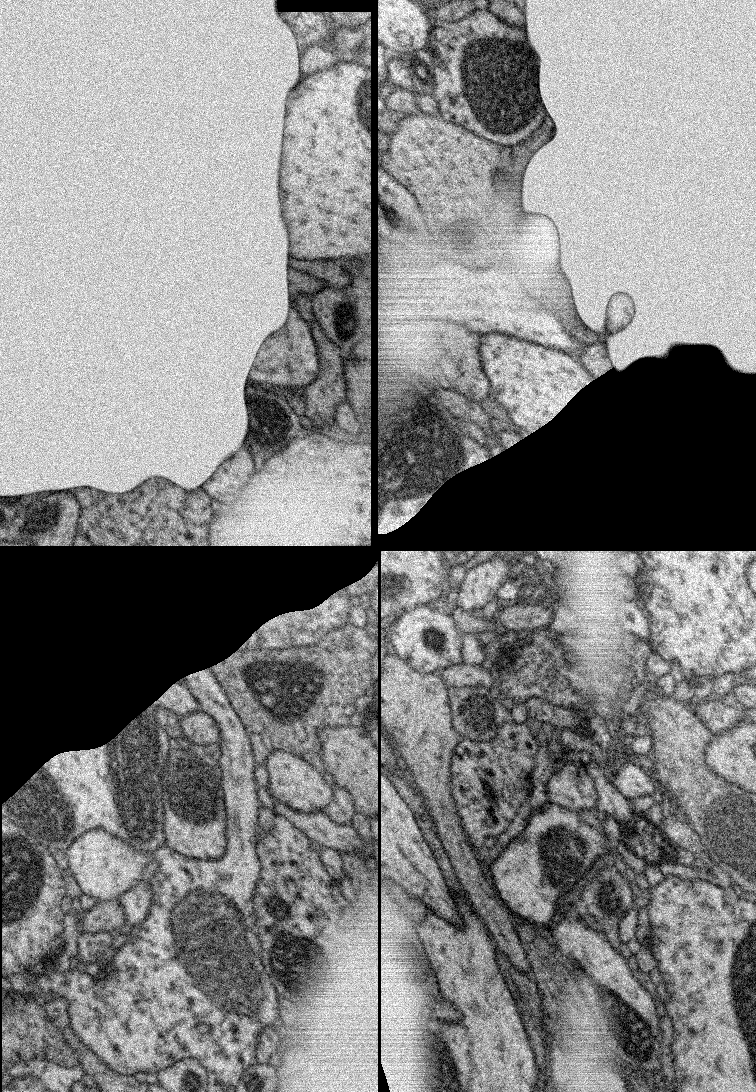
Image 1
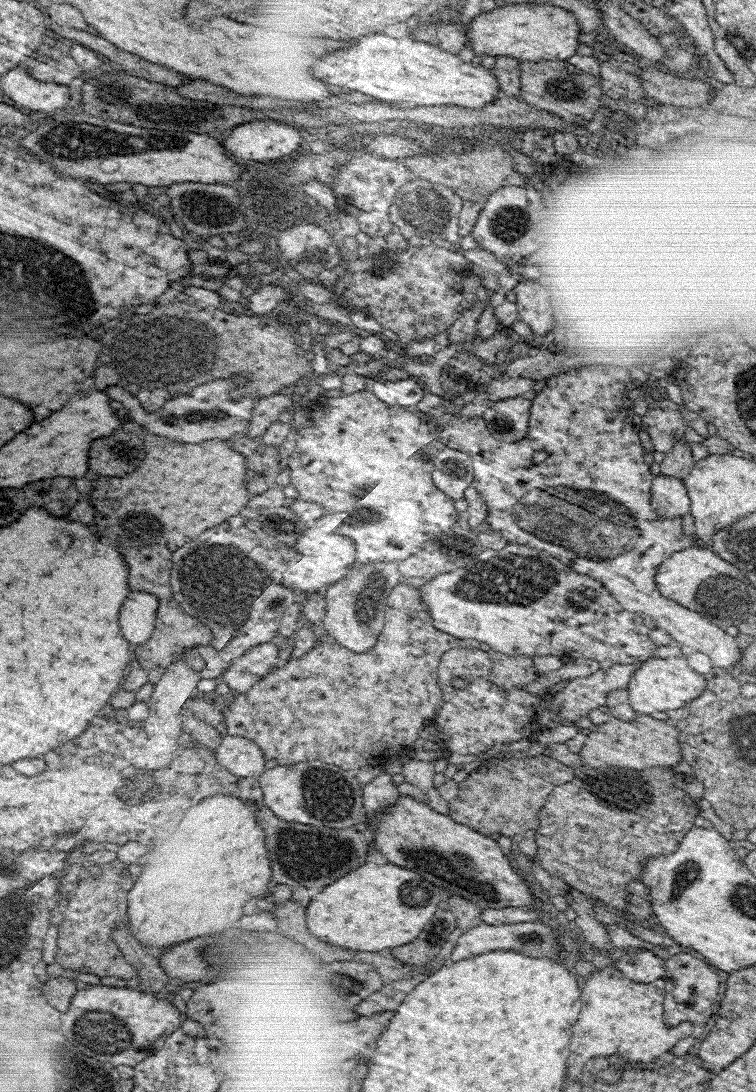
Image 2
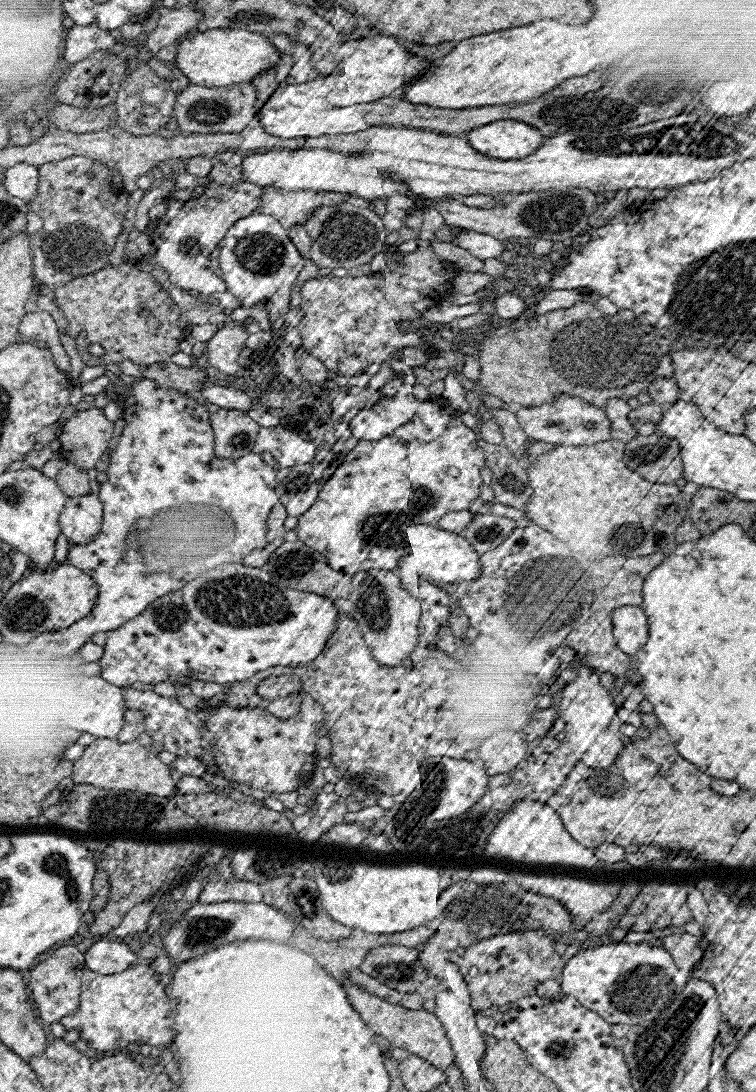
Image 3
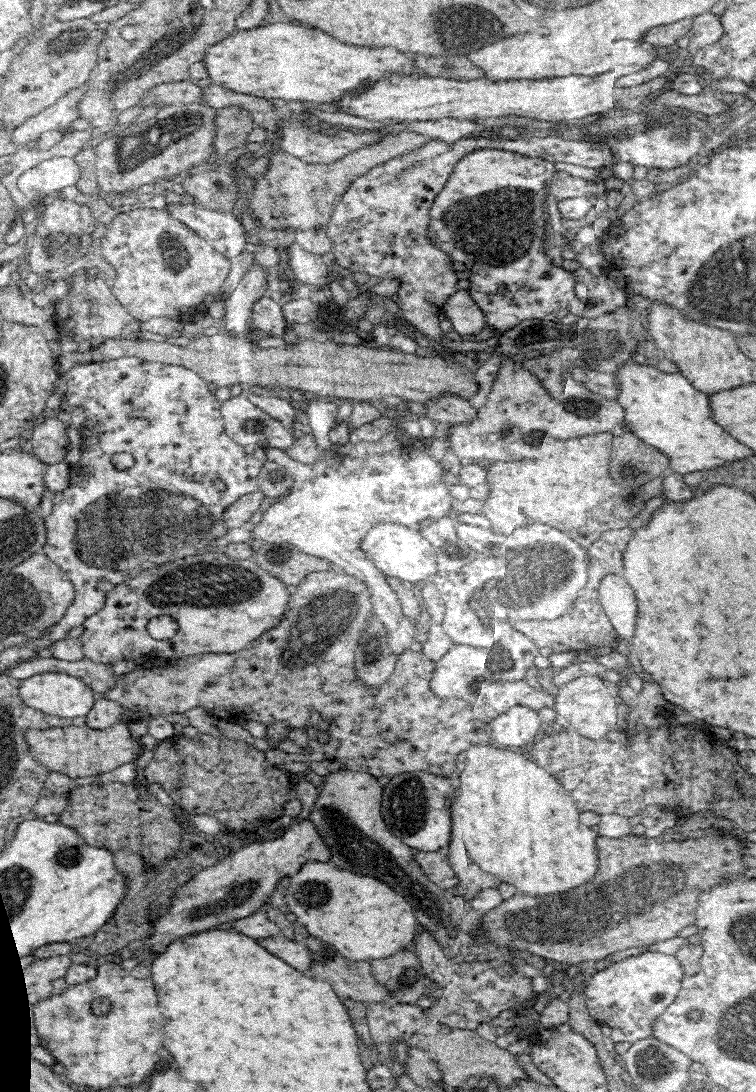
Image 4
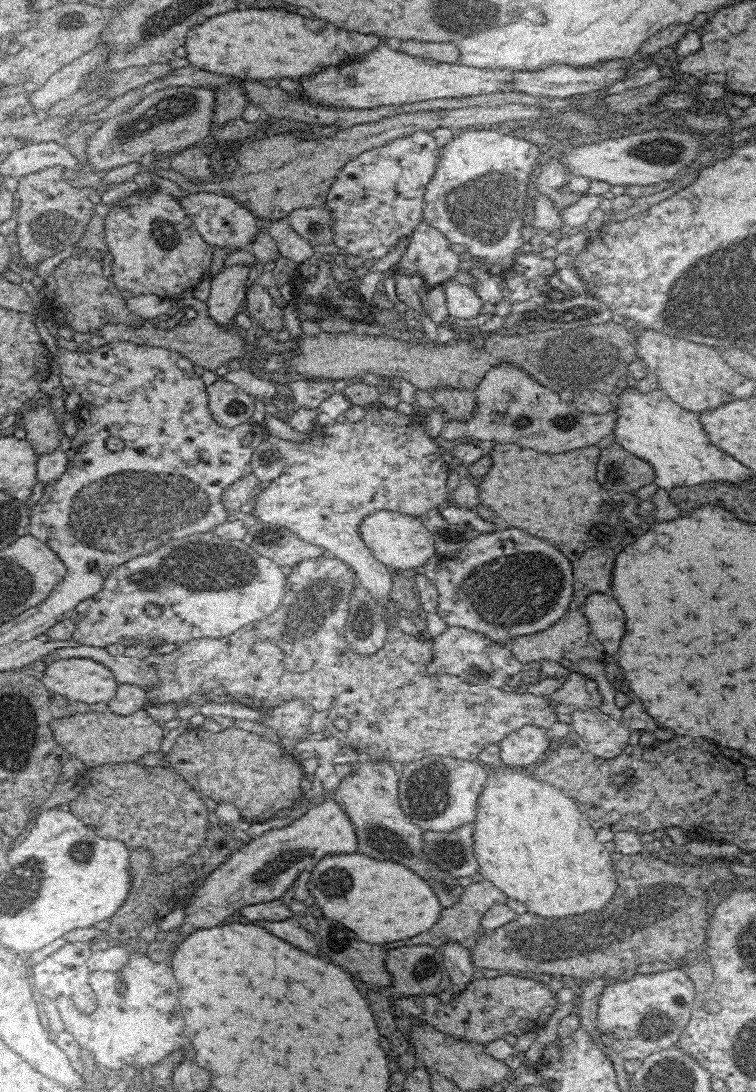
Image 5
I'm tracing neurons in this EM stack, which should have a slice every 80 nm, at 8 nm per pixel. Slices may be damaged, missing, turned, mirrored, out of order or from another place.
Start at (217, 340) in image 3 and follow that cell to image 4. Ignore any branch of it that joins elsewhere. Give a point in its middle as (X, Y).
(238, 307)

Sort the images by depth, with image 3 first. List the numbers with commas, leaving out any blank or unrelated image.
3, 2, 1, 5, 4

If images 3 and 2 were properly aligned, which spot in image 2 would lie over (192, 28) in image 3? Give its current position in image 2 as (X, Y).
(576, 2)

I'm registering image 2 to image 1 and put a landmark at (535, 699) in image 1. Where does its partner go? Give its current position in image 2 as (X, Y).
(405, 268)

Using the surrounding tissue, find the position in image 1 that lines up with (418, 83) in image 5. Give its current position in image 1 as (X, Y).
(425, 875)

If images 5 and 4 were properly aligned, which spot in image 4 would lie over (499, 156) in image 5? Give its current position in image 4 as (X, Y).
(511, 173)

